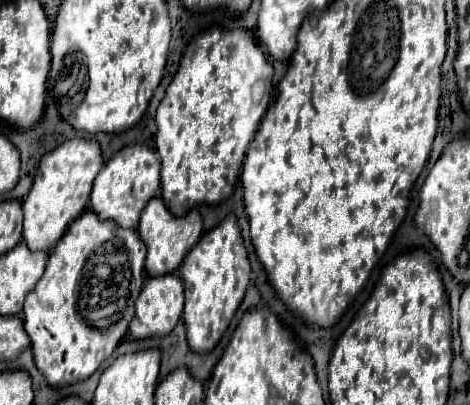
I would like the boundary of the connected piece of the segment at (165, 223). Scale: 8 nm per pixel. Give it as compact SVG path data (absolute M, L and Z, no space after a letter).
M155 197L147 203L145 211L141 213L141 223L137 231L141 241L147 245L147 259L145 259L147 275L171 275L181 267L183 257L191 251L191 247L201 239L203 221L197 209L189 211L185 217L175 217L167 211L163 201Z

